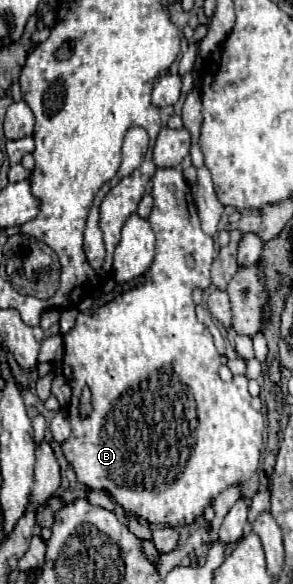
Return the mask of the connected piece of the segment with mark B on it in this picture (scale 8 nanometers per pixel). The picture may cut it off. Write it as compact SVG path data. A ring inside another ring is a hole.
M173 167L173 169L157 169L155 177L153 177L153 191L151 191L155 205L151 211L151 229L155 231L157 237L157 255L155 261L151 265L151 269L145 273L145 283L139 289L131 289L123 295L119 295L117 299L113 299L111 303L103 305L97 309L97 313L85 317L85 313L79 313L75 319L75 327L63 337L65 343L65 355L63 355L63 375L71 387L71 401L69 401L69 421L71 421L71 437L67 441L61 443L61 451L65 455L65 459L73 465L77 479L81 483L85 483L89 489L105 489L121 507L125 513L133 513L139 519L147 521L149 525L189 525L193 523L197 517L203 515L203 511L207 507L211 507L213 499L225 491L231 485L243 485L245 481L251 479L251 475L257 471L259 467L259 459L261 459L261 449L263 449L263 429L265 429L265 419L259 411L255 411L251 407L251 395L247 391L247 377L245 375L235 375L229 383L221 381L219 377L219 365L221 365L221 355L217 353L215 345L213 345L213 337L209 333L209 329L197 321L195 315L195 303L193 303L193 289L207 289L211 285L211 277L209 277L209 269L211 269L211 261L215 259L215 241L213 237L205 235L201 231L199 225L199 217L197 217L197 207L191 195L191 187L187 185L187 181L183 179L181 169ZM185 255L193 255L195 259L195 267L187 267L185 263ZM83 387L91 389L93 395L93 413L87 419L79 417L79 395L83 391Z

